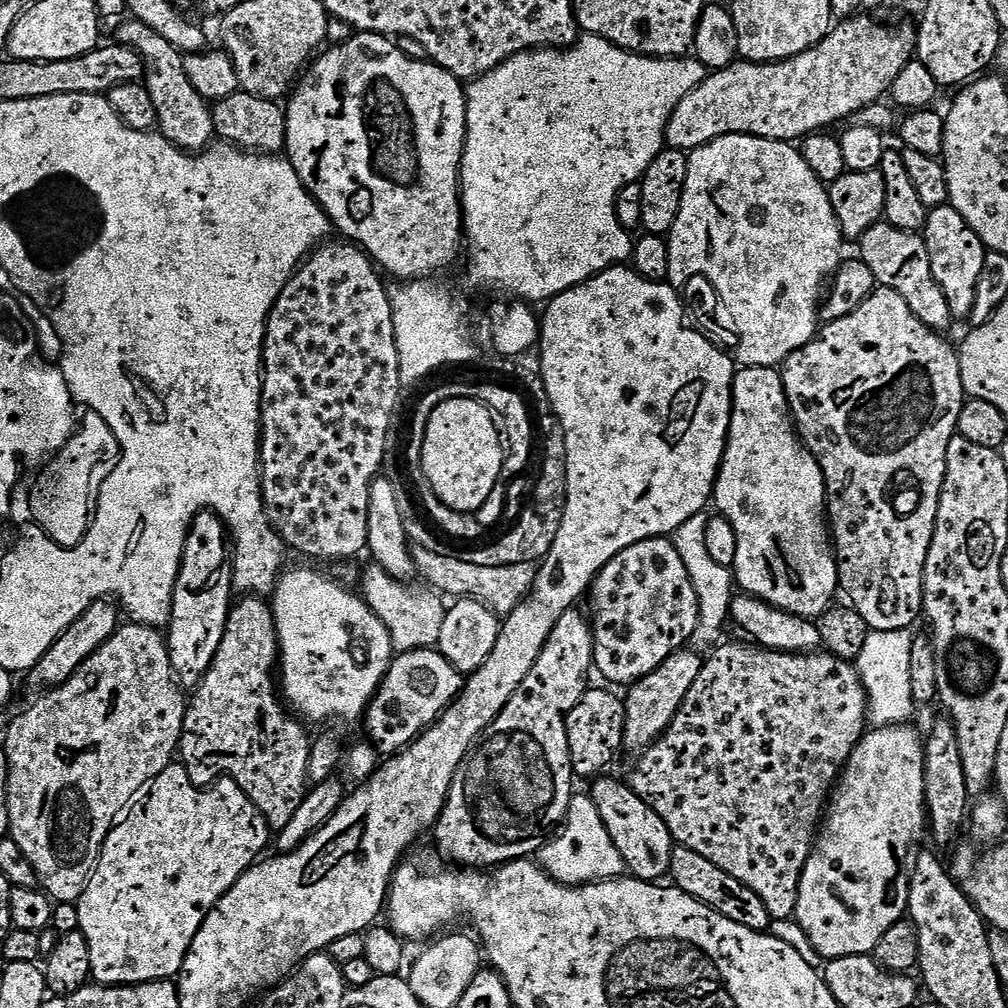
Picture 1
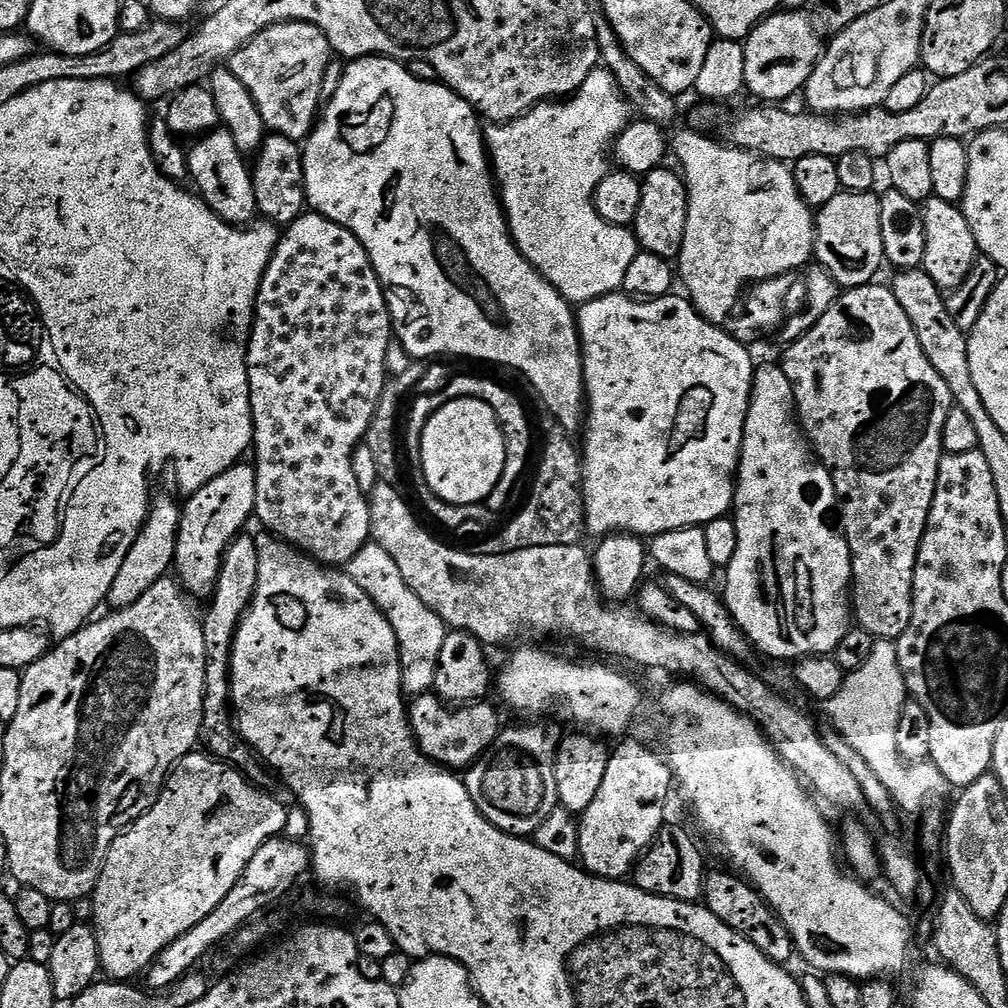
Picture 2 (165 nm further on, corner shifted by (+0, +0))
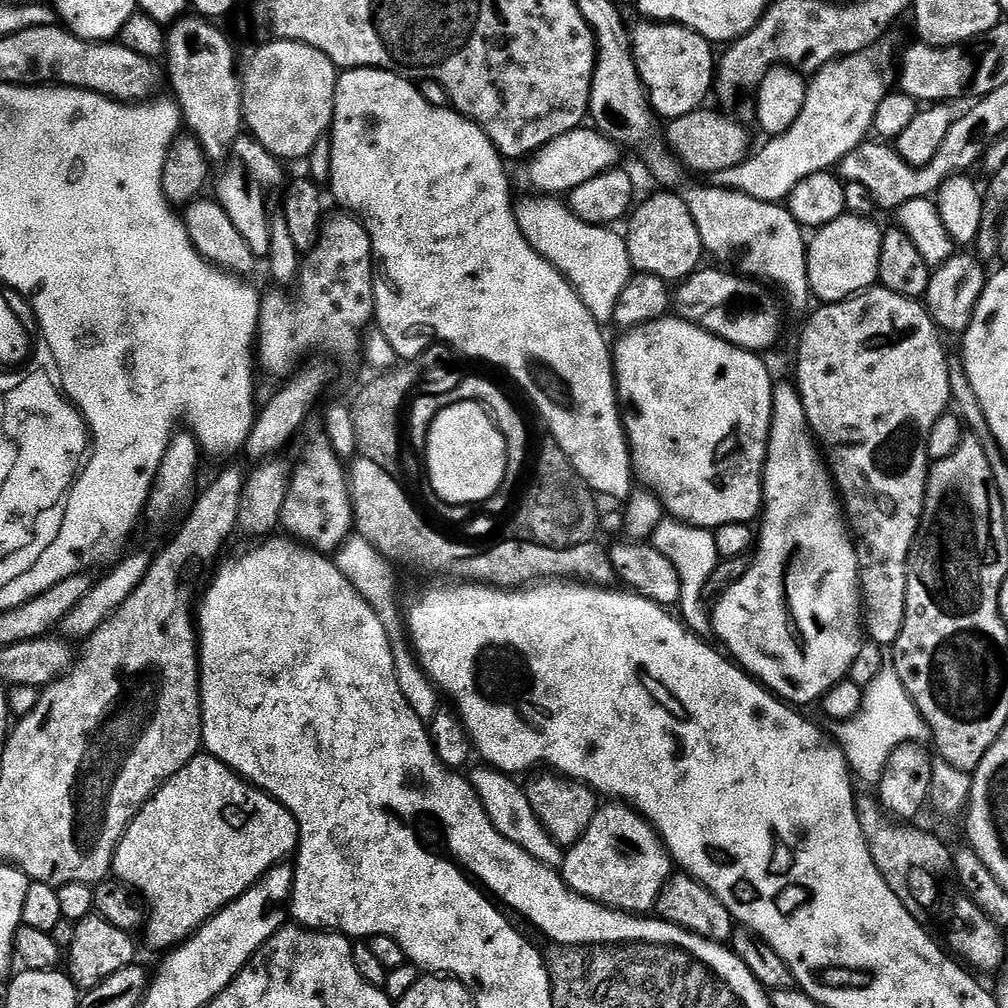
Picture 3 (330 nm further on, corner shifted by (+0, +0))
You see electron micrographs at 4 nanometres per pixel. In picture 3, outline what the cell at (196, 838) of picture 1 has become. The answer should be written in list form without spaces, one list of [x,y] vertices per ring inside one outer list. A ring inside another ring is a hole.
[[[198,754],[186,767],[178,770],[178,774],[174,774],[169,780],[165,780],[164,785],[156,789],[156,793],[153,794],[151,800],[133,818],[132,824],[124,831],[124,837],[116,848],[116,857],[112,859],[112,872],[115,879],[127,884],[129,888],[136,889],[146,901],[146,929],[148,928],[149,946],[168,950],[187,940],[193,932],[197,932],[216,913],[233,904],[247,888],[253,888],[271,868],[287,861],[297,851],[299,842],[300,828],[296,825],[296,820],[292,817],[291,812],[283,804],[277,802],[273,796],[269,796],[267,792],[256,787],[255,784],[248,783],[240,773],[227,768],[218,758],[207,754]]]

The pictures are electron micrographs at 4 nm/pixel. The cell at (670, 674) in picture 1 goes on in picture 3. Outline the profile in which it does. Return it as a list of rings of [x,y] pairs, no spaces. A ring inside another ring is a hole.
[[[627,802],[601,803],[594,814],[594,822],[578,838],[576,844],[571,845],[564,853],[562,875],[570,888],[580,896],[596,900],[607,908],[617,908],[619,912],[633,914],[648,914],[656,907],[656,899],[662,886],[673,875],[674,861],[668,853],[668,848],[660,839],[660,833],[653,824],[641,816],[631,804]]]

